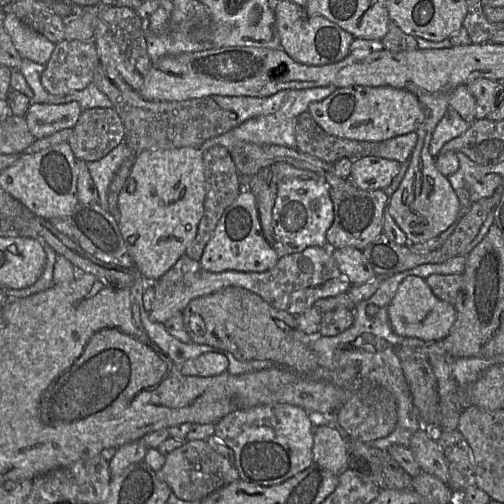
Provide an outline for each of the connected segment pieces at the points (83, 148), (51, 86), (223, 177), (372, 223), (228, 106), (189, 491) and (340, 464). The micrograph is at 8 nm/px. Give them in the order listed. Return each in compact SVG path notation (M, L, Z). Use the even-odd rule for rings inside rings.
M114 108L82 111L68 144L78 160L94 162L124 141L125 127Z
M64 40L55 46L41 75L41 84L56 96L82 90L93 82L99 64L94 42Z
M213 146L203 151L205 202L204 213L198 225L194 240L186 248L185 254L196 261L200 261L204 248L224 213L225 209L239 196L241 192L241 179L230 152L223 146Z
M348 180L348 184L343 189L330 188L330 197L334 218L326 232L328 248L353 247L364 250L383 232L384 210L389 199L383 190L362 190Z
M282 90L268 97L221 95L208 97L211 97L222 109L235 113L238 124L242 124L249 119L277 112L287 96L289 91Z
M205 440L184 441L165 456L165 464L156 472L175 496L184 501L202 500L216 490L239 479L233 462L214 451Z
M320 424L314 427L312 453L314 463L335 475L347 469L347 439L341 436L334 425Z

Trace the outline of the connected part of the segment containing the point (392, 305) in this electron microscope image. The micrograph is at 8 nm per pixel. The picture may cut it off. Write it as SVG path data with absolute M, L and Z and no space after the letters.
M417 276L406 277L388 304L388 317L392 330L404 338L418 339L426 344L444 339L456 320L453 305L438 299L426 281Z

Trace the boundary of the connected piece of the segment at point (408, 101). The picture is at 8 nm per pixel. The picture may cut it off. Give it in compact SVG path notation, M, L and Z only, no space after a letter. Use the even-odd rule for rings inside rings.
M391 86L337 88L323 101L312 102L308 112L326 133L368 142L383 142L417 131L424 120L424 110L417 96Z

